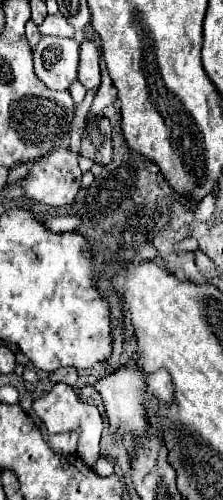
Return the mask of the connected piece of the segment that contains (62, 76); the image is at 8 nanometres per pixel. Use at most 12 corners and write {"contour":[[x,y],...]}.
{"contour":[[42,36],[34,70],[50,90],[78,74],[78,42]]}

